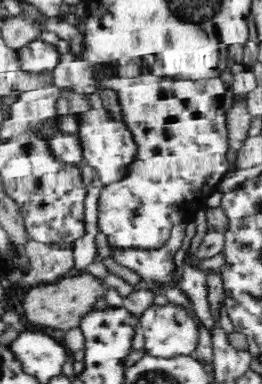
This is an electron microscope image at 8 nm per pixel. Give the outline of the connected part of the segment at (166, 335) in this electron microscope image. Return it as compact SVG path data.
M152 304L138 318L144 336L144 351L152 356L172 358L192 355L197 349L198 328L192 318L178 306Z

